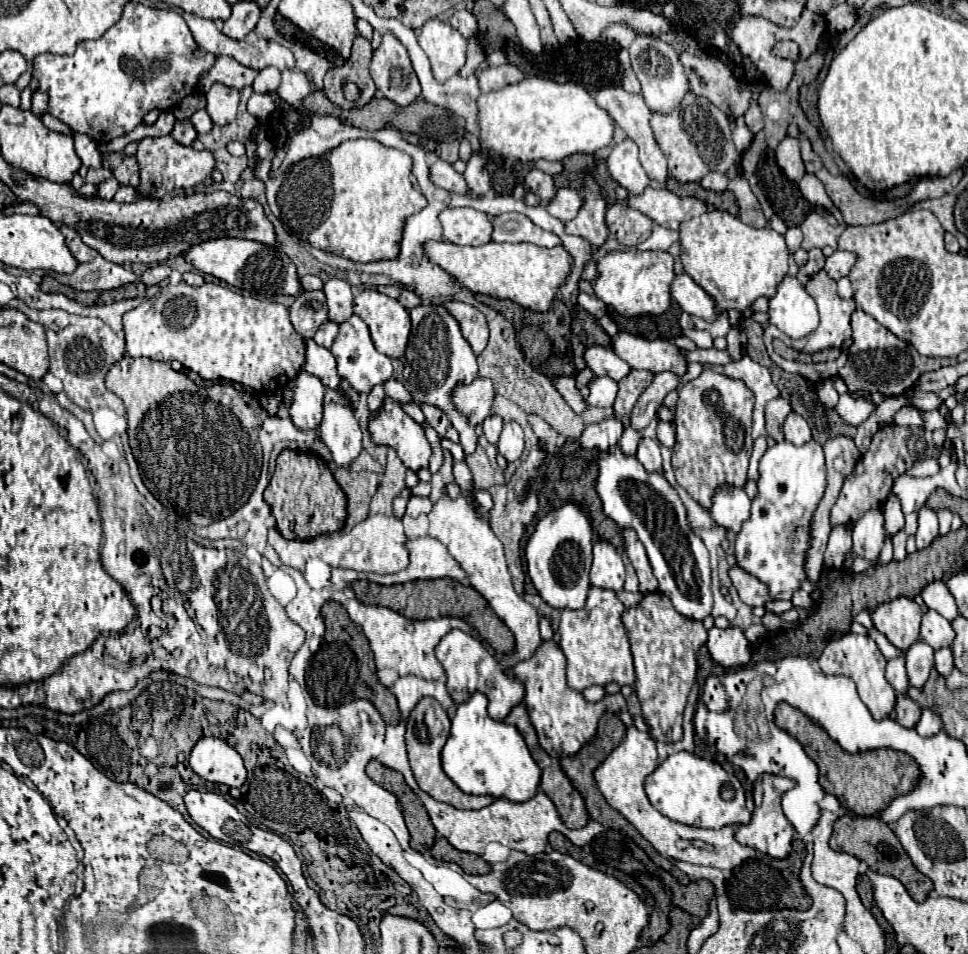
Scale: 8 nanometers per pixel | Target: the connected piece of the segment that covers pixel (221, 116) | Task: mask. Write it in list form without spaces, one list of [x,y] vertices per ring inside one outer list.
[[[213,84],[213,88],[205,94],[205,98],[207,98],[205,110],[209,112],[215,124],[225,126],[235,120],[239,106],[239,90],[225,88],[223,84]]]

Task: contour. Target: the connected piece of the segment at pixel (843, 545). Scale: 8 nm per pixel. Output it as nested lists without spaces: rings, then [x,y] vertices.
[[[835,526],[831,530],[829,544],[825,550],[825,564],[829,568],[841,568],[849,548],[851,548],[851,530],[847,526]]]

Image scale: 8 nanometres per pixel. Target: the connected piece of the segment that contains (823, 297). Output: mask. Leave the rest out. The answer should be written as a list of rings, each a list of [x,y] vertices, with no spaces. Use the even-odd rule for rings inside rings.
[[[821,270],[821,272],[817,272],[817,274],[813,274],[813,276],[809,278],[809,282],[807,282],[805,288],[807,288],[807,292],[815,298],[815,302],[817,302],[817,306],[819,306],[821,322],[819,322],[817,330],[813,330],[809,336],[805,336],[805,338],[801,338],[801,340],[793,340],[793,338],[789,338],[789,336],[785,336],[781,330],[777,330],[777,326],[769,324],[769,326],[765,328],[763,338],[765,338],[765,346],[767,346],[771,358],[775,358],[775,352],[773,352],[773,346],[771,346],[771,342],[773,342],[775,338],[783,340],[787,346],[791,346],[791,348],[795,348],[795,350],[799,350],[799,352],[809,352],[809,354],[813,354],[813,352],[819,352],[819,350],[825,350],[825,348],[841,348],[843,340],[847,340],[847,338],[851,336],[851,324],[849,324],[849,320],[851,320],[851,314],[853,314],[853,310],[855,310],[855,302],[853,302],[853,300],[843,300],[843,298],[839,298],[839,294],[837,294],[837,282],[835,282],[833,278],[829,278],[829,274],[827,274],[825,270]]]

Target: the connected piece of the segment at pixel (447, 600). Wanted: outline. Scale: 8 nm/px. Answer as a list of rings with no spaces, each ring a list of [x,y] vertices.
[[[439,578],[439,580],[415,580],[407,584],[397,586],[379,586],[379,584],[367,584],[367,590],[359,588],[357,598],[363,604],[379,604],[385,608],[391,608],[399,614],[403,614],[409,620],[425,620],[425,618],[437,618],[437,616],[455,616],[469,622],[481,638],[485,638],[497,652],[511,654],[513,652],[513,634],[509,628],[495,616],[495,612],[489,608],[487,600],[473,590],[471,586],[465,586],[451,578]]]

